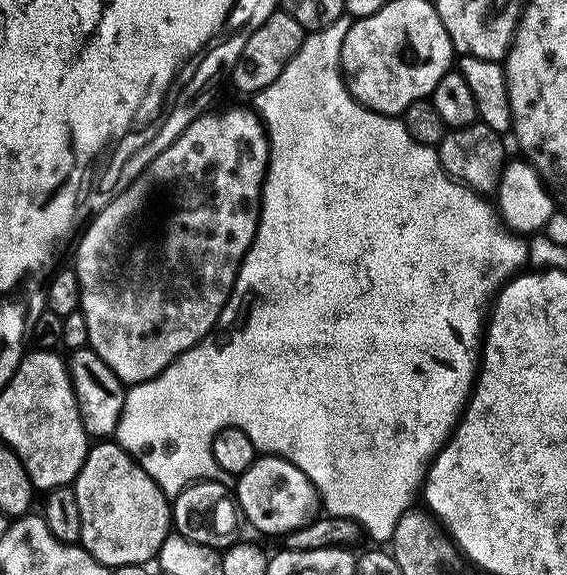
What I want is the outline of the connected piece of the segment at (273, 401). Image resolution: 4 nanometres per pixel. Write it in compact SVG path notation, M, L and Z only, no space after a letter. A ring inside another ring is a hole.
M344 17L333 21L333 25L329 25L324 31L310 32L304 38L301 49L289 61L289 65L285 65L285 69L281 69L281 77L277 77L277 81L273 81L271 85L265 89L261 89L254 95L253 103L255 104L253 104L253 107L259 118L263 121L263 126L267 133L267 146L269 148L267 175L263 179L263 201L259 208L257 233L253 237L251 247L245 253L243 263L240 265L239 272L235 278L235 284L231 290L229 301L225 305L225 309L221 309L221 317L216 321L214 329L197 345L193 345L185 353L178 355L157 377L126 388L127 396L123 402L123 412L119 418L119 424L115 430L114 438L120 447L127 450L139 462L141 469L145 469L145 473L149 473L149 477L153 477L153 481L157 481L159 488L168 497L174 497L184 491L190 483L198 483L201 479L216 479L218 483L228 482L229 477L225 473L225 469L216 467L213 461L211 439L222 427L240 427L249 437L249 441L253 441L256 452L270 453L272 455L278 455L280 459L288 459L290 463L297 465L297 469L301 469L301 473L305 473L305 477L309 477L309 481L315 486L315 491L319 494L319 502L322 510L328 516L337 519L351 519L354 523L359 524L360 528L365 532L366 538L368 535L369 538L376 539L379 542L376 544L383 545L393 537L393 529L397 529L399 518L412 506L411 498L414 495L416 498L417 488L425 478L424 468L435 458L434 451L427 451L427 447L431 447L431 443L435 443L435 439L431 439L431 435L439 435L439 431L446 431L446 433L451 434L455 430L455 424L459 422L459 416L463 408L467 405L473 380L477 374L477 344L480 342L481 336L485 331L485 308L492 302L497 289L502 287L508 279L512 278L528 262L528 240L508 231L503 226L496 208L492 204L490 207L483 200L486 198L480 192L473 190L473 188L468 187L465 183L459 182L457 179L452 179L443 169L443 162L439 160L438 150L413 141L409 129L405 129L402 118L394 115L382 115L376 111L371 111L369 108L360 105L351 96L351 91L347 87L347 81L343 78L343 69L339 65L341 61L341 49L345 41L345 33L349 33L351 24L352 20ZM363 415L367 415L367 447L375 447L375 443L379 443L379 447L411 447L411 435L415 435L415 451L347 451L347 419L363 419Z

